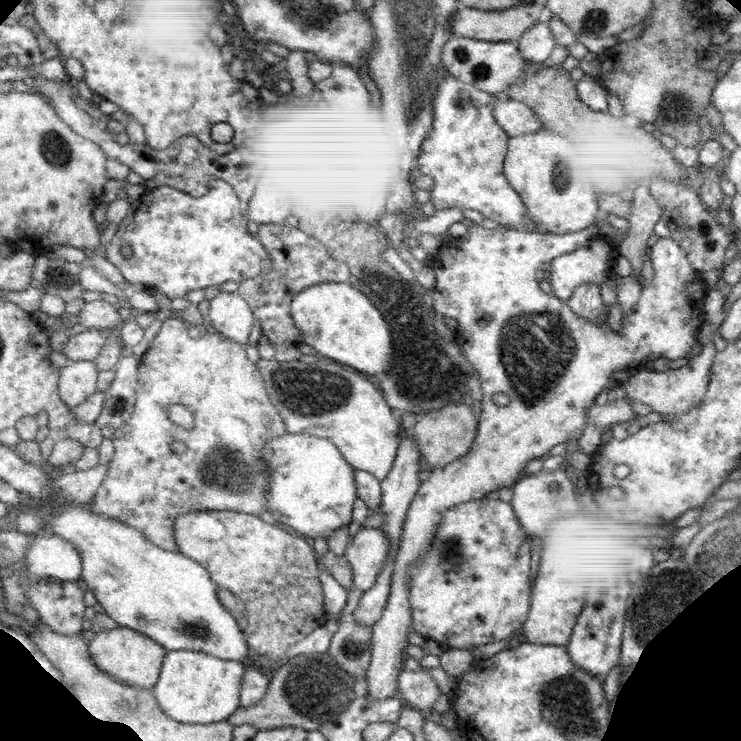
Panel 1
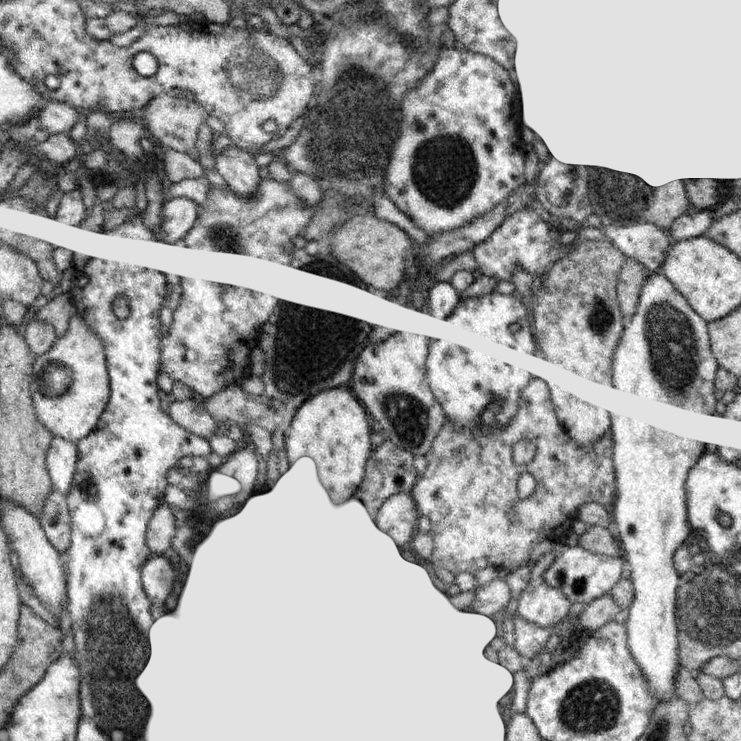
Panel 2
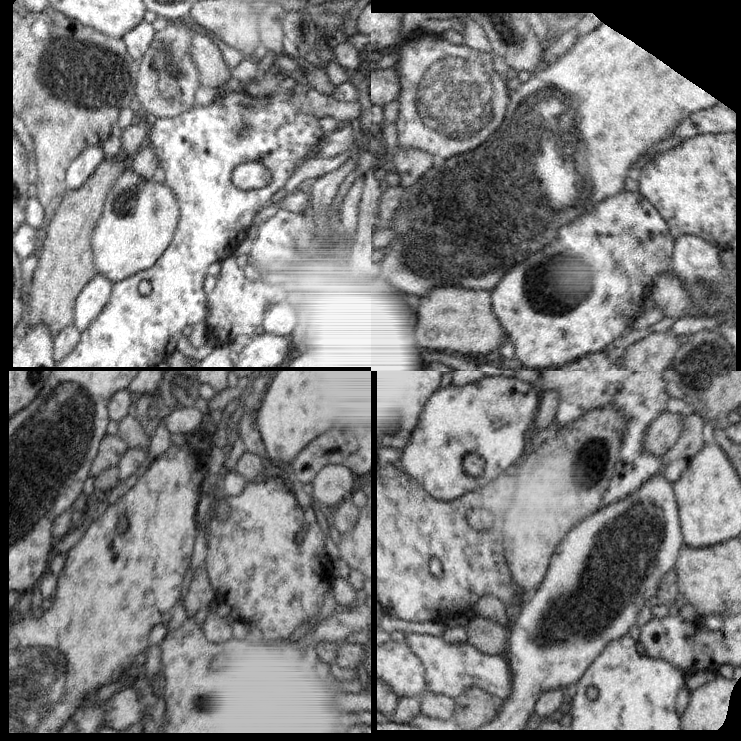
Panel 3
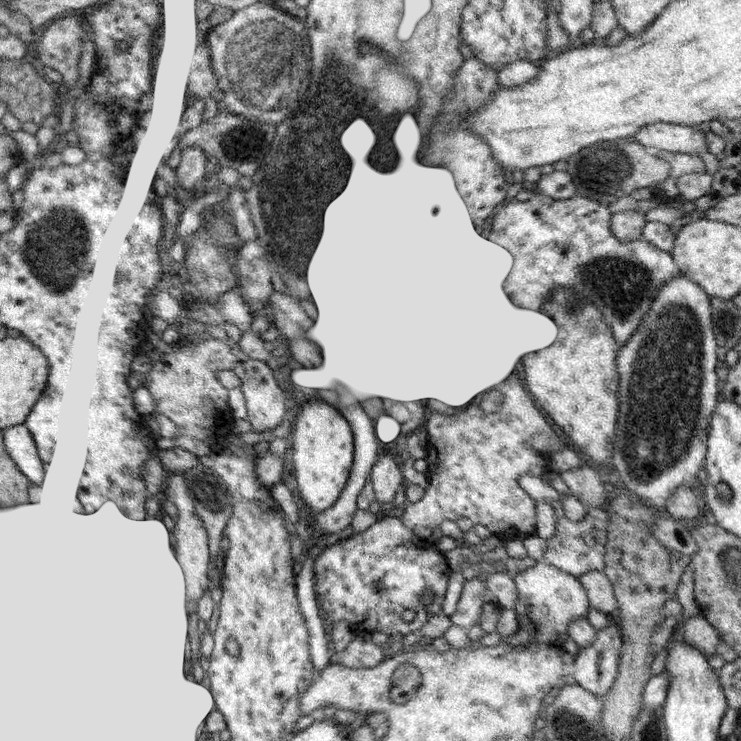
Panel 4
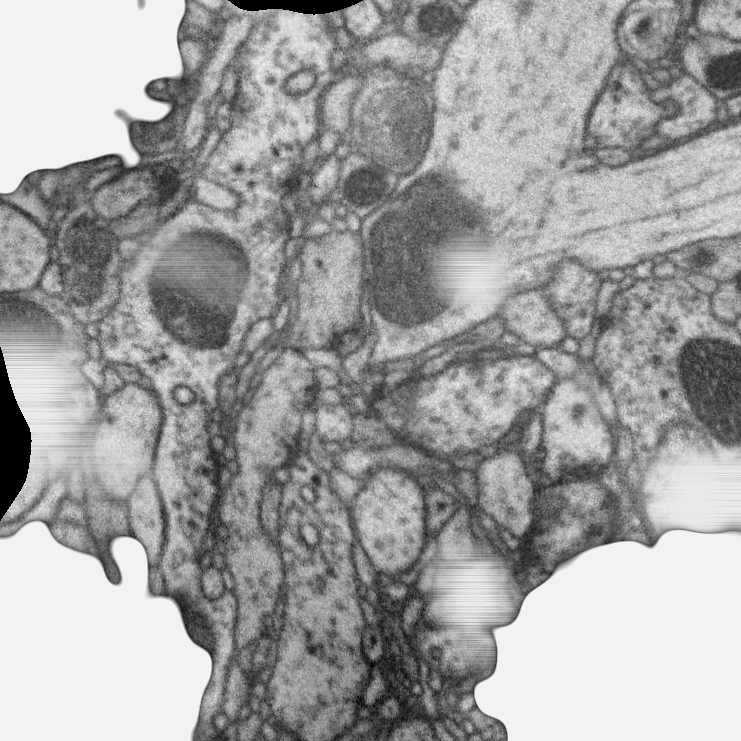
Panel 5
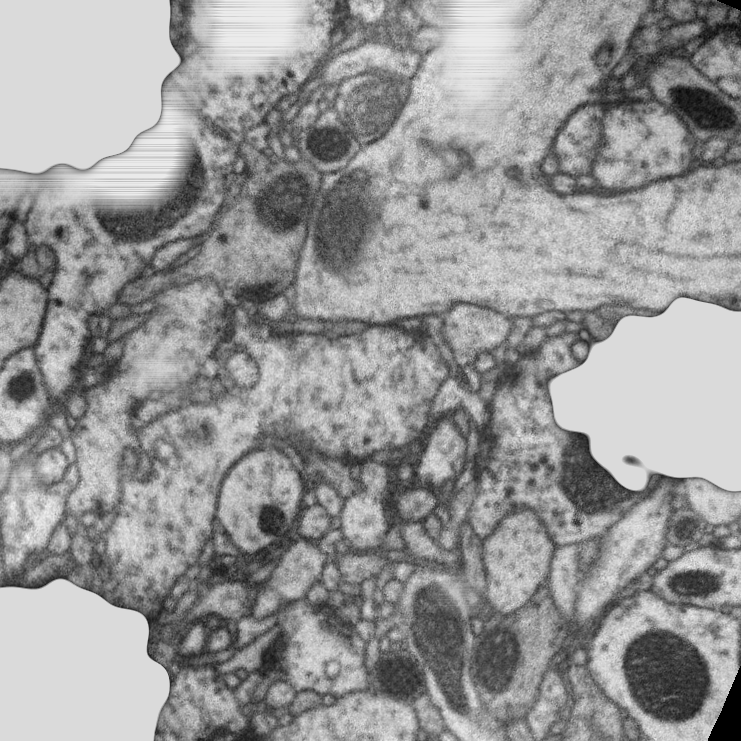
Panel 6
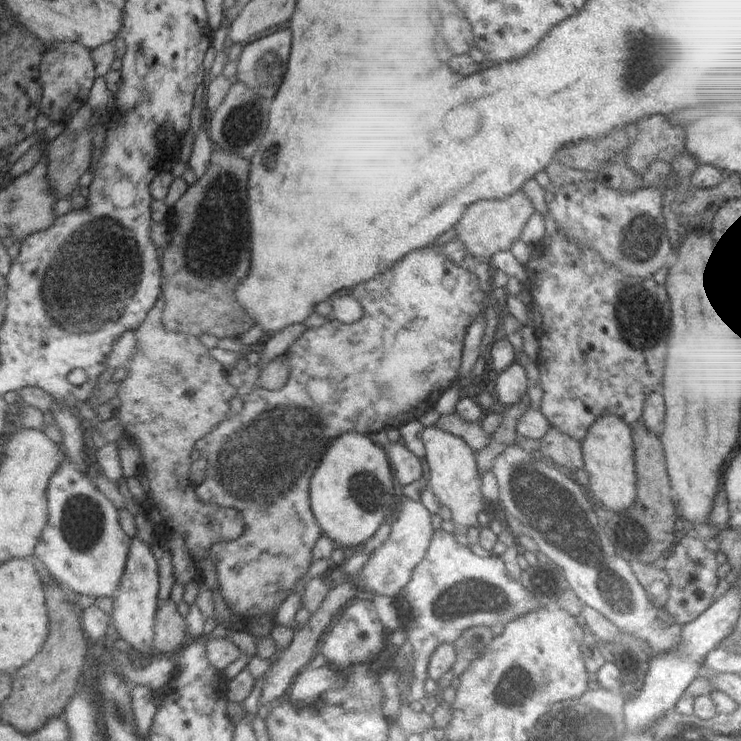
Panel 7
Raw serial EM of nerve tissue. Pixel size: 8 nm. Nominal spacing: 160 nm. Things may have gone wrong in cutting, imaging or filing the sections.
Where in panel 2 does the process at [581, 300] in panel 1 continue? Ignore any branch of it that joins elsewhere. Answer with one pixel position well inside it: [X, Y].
[179, 214]

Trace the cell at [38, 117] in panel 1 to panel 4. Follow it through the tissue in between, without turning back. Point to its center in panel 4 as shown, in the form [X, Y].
[481, 705]

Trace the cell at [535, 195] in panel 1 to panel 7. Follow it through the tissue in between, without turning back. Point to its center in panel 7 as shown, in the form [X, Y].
[7, 521]

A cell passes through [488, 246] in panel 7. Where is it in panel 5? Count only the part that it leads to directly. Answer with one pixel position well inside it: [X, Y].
[526, 313]

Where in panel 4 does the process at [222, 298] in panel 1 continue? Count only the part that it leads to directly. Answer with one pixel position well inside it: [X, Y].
[386, 479]

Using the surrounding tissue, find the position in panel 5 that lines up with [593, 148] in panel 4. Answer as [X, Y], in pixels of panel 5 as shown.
[696, 238]

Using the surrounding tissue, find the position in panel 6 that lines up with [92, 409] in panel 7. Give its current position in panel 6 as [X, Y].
[89, 302]

